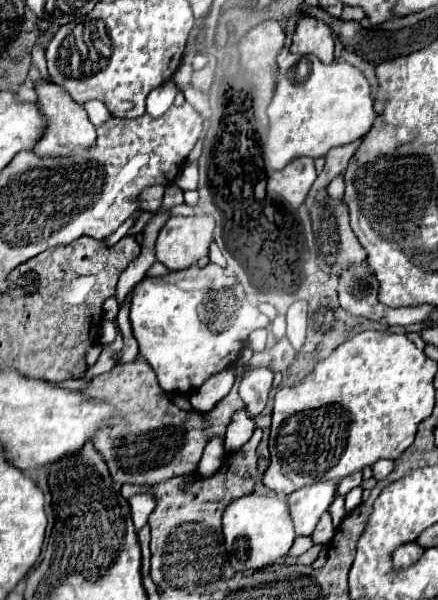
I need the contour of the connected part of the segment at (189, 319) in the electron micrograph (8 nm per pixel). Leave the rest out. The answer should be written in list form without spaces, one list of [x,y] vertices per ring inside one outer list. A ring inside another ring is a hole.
[[[215,264],[205,268],[189,266],[161,278],[147,276],[135,286],[131,298],[133,334],[139,342],[139,354],[151,364],[159,386],[165,392],[191,394],[205,378],[237,362],[241,338],[237,338],[233,330],[213,334],[213,330],[205,326],[205,318],[201,318],[201,310],[205,310],[209,294],[217,294],[217,290],[225,290],[225,286],[233,286],[233,282],[229,282],[229,278],[225,278],[225,270]]]

